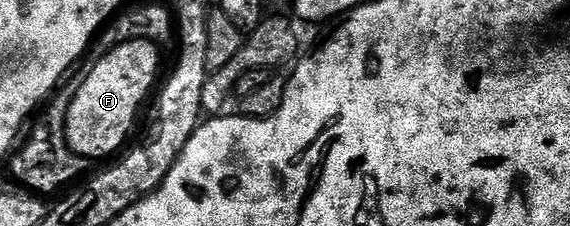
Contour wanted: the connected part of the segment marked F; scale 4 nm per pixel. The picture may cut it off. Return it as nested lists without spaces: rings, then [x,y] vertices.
[[[135,39],[117,42],[111,50],[99,56],[101,59],[89,69],[80,88],[75,88],[64,118],[68,148],[75,155],[83,155],[88,161],[104,159],[127,141],[144,98],[156,83],[156,74],[160,71],[160,51],[161,48],[148,39]]]

